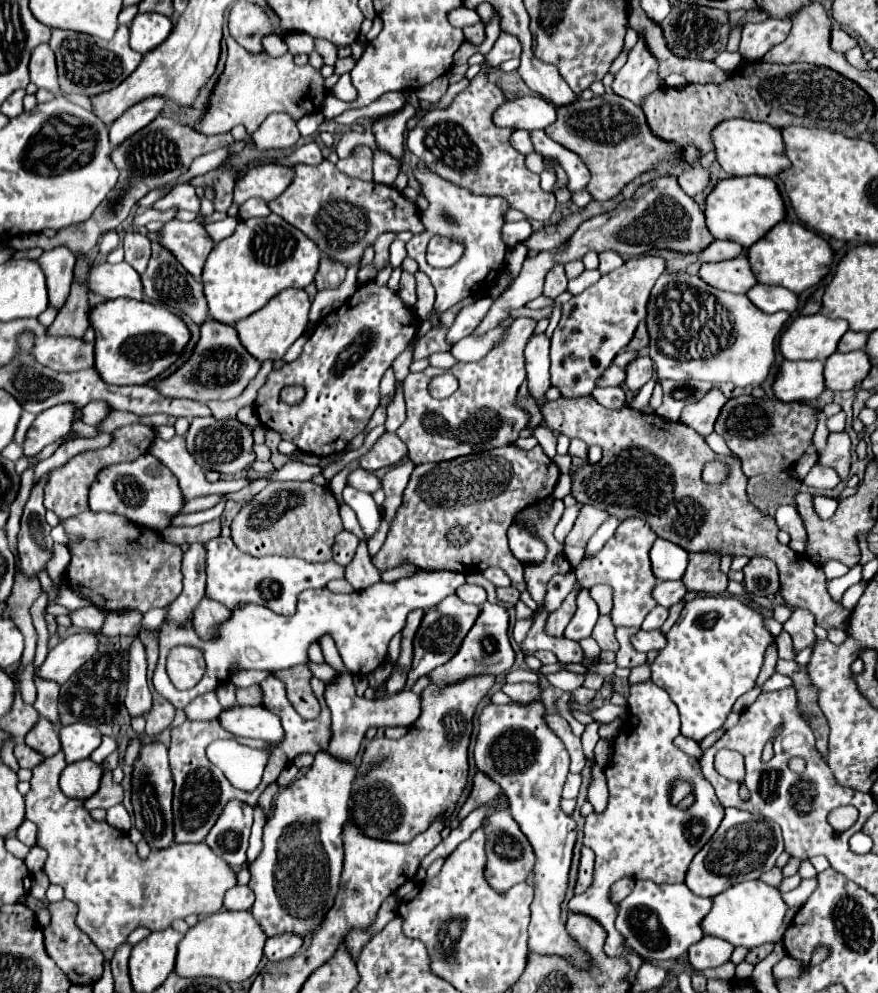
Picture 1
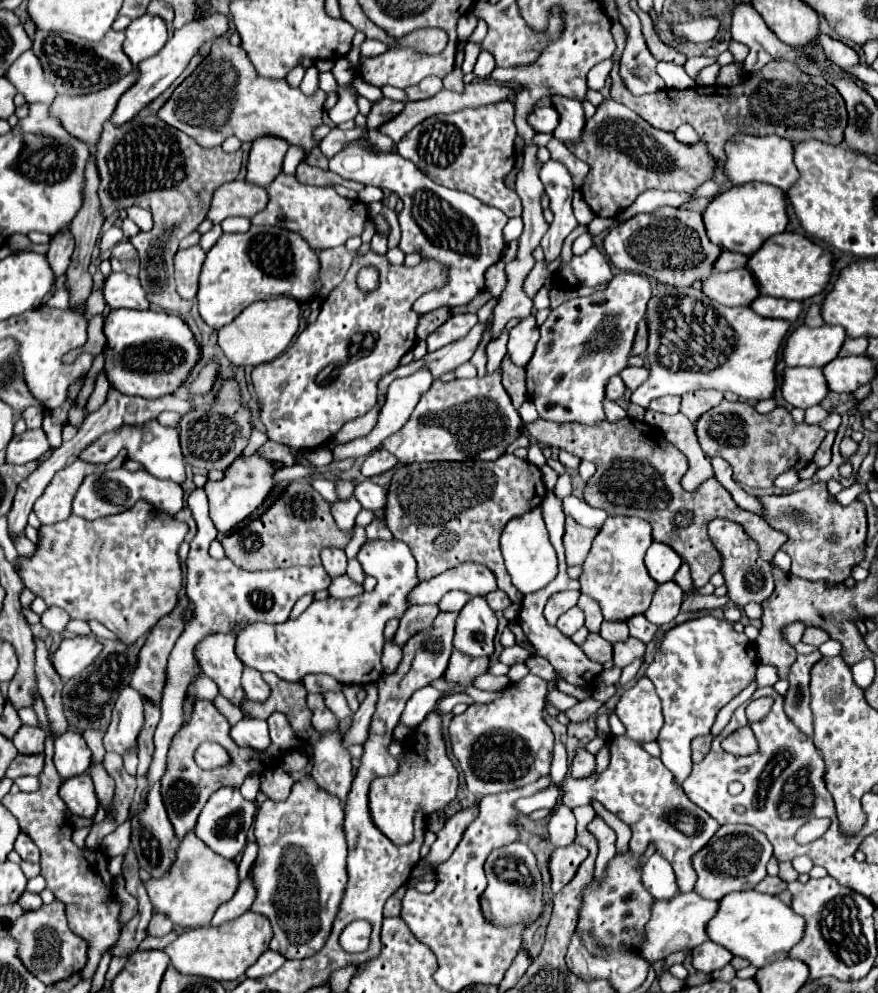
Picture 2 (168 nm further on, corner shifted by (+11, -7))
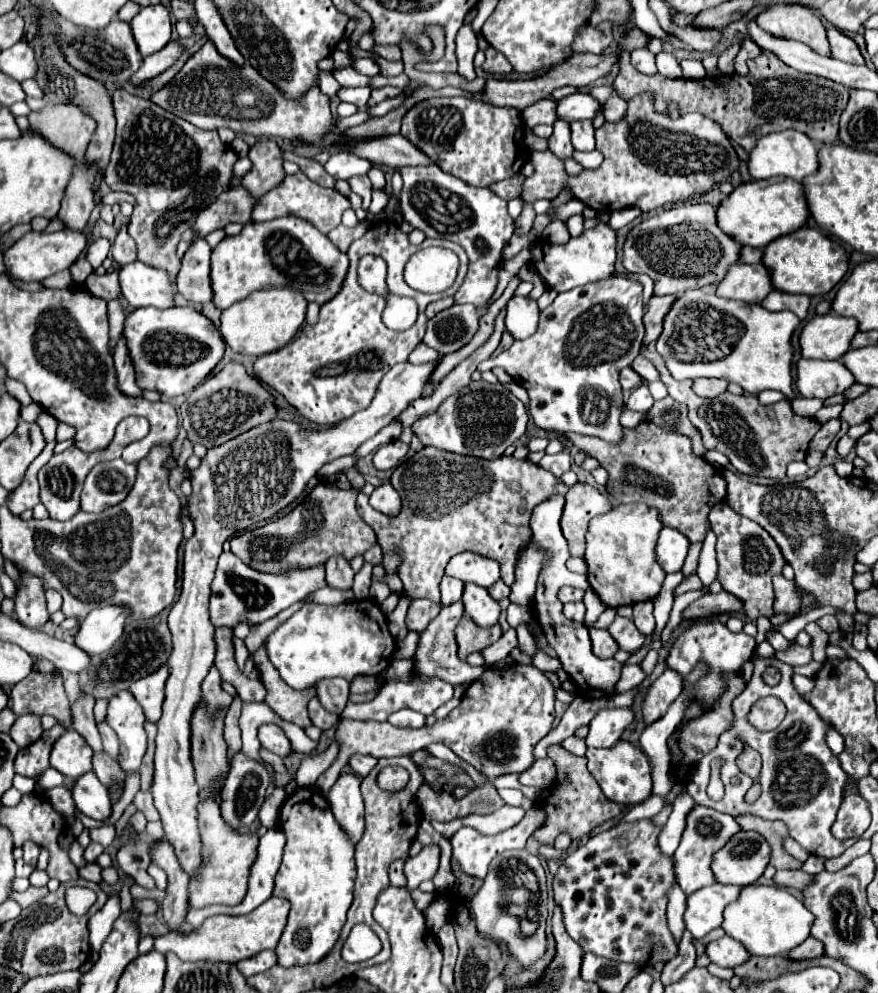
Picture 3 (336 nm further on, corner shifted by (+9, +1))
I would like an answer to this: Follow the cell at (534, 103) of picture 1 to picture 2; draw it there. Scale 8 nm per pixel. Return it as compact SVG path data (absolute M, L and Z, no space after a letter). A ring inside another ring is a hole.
M552 106L534 108L534 112L528 116L528 122L532 124L532 128L536 132L554 132L554 128L560 122L560 116L558 116L556 108L552 108Z

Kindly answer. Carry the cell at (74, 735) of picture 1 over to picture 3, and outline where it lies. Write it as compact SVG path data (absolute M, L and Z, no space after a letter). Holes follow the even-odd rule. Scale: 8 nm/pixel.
M66 730L52 746L50 766L60 774L70 776L68 780L74 782L78 776L92 770L92 748L86 744L86 740L82 740L78 732Z

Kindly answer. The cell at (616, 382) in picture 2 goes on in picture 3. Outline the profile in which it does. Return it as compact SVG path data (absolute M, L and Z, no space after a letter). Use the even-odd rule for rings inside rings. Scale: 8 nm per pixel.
M624 368L620 372L620 384L622 384L622 390L634 390L638 386L638 382L642 382L642 378L632 370L632 368Z

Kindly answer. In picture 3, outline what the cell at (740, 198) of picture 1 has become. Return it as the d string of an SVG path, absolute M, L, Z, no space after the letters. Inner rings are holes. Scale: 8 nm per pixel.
M782 176L740 184L732 190L732 194L728 194L720 202L716 218L718 218L718 228L730 238L734 238L738 244L764 248L774 238L790 234L804 226L808 218L804 188L800 182Z

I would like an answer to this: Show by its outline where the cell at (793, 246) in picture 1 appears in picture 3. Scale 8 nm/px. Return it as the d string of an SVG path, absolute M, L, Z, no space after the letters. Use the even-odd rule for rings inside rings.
M798 228L792 234L780 236L772 240L764 248L762 264L772 276L772 286L780 292L788 294L808 294L818 296L830 292L846 274L848 270L848 254L846 250L814 228Z

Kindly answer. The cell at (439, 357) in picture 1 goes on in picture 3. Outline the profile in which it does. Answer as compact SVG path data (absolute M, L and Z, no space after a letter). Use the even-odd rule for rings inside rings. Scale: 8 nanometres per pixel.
M606 278L574 290L562 292L556 300L542 310L540 324L534 336L514 342L500 356L490 357L481 362L477 370L491 371L494 366L504 368L516 384L526 388L530 396L530 416L536 426L546 432L578 432L588 436L598 436L606 442L616 442L622 436L620 408L622 390L618 382L618 372L630 366L638 356L644 338L642 324L642 284L632 278Z

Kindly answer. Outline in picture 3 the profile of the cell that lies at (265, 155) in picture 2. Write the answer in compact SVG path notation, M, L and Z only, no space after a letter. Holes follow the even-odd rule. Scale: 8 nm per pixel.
M272 138L258 140L250 148L248 156L252 160L252 170L242 178L242 184L252 196L260 198L262 194L270 192L274 186L280 184L280 180L284 178L282 154L284 150Z

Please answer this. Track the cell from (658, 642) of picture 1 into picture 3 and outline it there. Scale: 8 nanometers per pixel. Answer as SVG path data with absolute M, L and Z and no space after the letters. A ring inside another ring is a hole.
M616 618L608 632L612 634L612 638L618 642L618 646L626 652L636 652L638 648L642 648L642 644L646 642L646 636L634 626L632 620L628 618Z

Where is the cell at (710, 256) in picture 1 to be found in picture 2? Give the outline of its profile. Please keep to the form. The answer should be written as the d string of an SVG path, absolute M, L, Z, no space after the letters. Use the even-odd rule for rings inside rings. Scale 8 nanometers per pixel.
M724 250L720 254L720 258L716 260L716 270L734 270L734 268L742 268L746 266L748 256L746 254L738 254L738 252L728 252Z

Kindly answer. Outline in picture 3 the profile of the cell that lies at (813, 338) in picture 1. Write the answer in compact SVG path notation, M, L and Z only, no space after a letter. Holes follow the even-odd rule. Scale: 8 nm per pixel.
M838 314L814 316L800 334L802 358L838 360L850 348L852 336L858 332L854 318L842 318Z

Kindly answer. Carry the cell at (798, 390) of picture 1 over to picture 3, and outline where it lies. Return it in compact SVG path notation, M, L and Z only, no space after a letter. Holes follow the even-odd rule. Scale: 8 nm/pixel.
M800 358L796 364L796 388L804 398L830 398L850 388L854 378L840 360Z

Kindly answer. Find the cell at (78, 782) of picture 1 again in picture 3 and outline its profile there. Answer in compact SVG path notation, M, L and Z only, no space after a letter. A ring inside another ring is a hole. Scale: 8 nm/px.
M86 772L74 782L72 798L74 798L78 812L94 820L106 820L110 816L112 804L108 798L108 790L94 772Z

